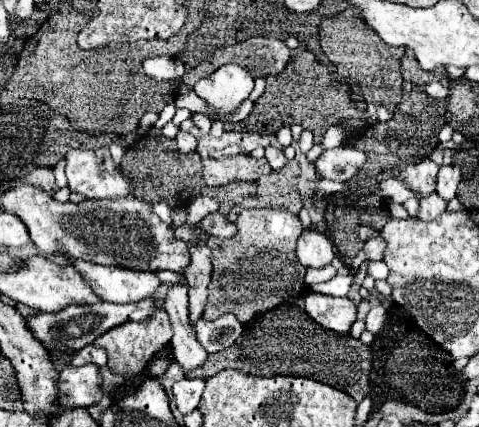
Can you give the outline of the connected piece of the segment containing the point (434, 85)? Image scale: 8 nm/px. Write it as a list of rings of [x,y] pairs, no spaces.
[[[431,82],[431,84],[427,84],[427,86],[425,86],[425,92],[427,92],[429,96],[433,96],[433,98],[441,98],[441,100],[449,96],[449,88],[443,86],[441,82]]]

